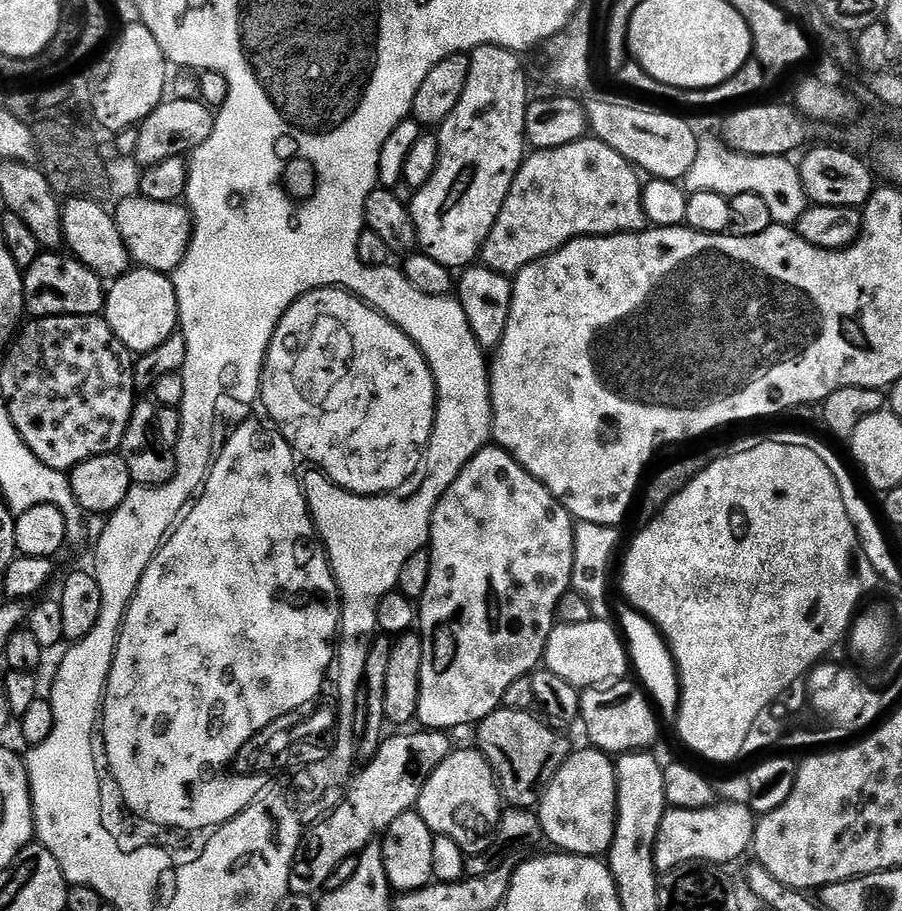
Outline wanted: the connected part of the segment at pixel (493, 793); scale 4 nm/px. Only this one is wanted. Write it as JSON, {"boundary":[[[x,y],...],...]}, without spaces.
{"boundary":[[[469,748],[461,752],[460,749],[452,751],[440,763],[438,770],[430,774],[415,811],[419,812],[426,826],[430,826],[437,837],[445,836],[453,840],[464,854],[475,854],[484,851],[486,844],[483,840],[493,835],[496,823],[500,821],[502,797],[496,786],[496,777],[484,760],[484,755]]]}

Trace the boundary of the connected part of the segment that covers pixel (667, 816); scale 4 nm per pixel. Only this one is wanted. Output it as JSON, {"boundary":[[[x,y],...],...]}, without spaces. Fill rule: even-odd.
{"boundary":[[[713,802],[707,808],[669,807],[654,830],[656,841],[650,844],[652,866],[657,873],[668,874],[685,866],[728,864],[751,849],[756,822],[754,813],[739,802]]]}

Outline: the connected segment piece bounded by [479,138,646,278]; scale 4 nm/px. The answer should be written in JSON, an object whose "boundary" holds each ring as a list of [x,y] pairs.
{"boundary":[[[595,138],[570,142],[570,146],[558,146],[554,150],[533,151],[520,165],[520,169],[517,170],[514,182],[510,186],[510,194],[490,230],[490,234],[484,239],[484,247],[480,249],[479,254],[483,267],[490,269],[491,272],[500,272],[501,275],[512,278],[515,277],[517,272],[533,264],[534,261],[541,260],[543,256],[548,256],[550,253],[558,251],[562,246],[569,244],[571,240],[578,240],[581,236],[616,236],[619,232],[643,232],[646,221],[641,200],[642,180],[639,180],[639,178],[641,179],[637,169],[633,168],[626,158],[622,158],[622,154],[618,154],[618,150],[610,150],[610,146],[606,146],[606,142]]]}

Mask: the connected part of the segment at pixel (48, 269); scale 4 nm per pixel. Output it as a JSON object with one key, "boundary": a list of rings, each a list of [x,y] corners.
{"boundary":[[[56,250],[45,251],[34,266],[23,269],[24,307],[32,318],[42,316],[100,316],[104,310],[105,285],[81,260]]]}

